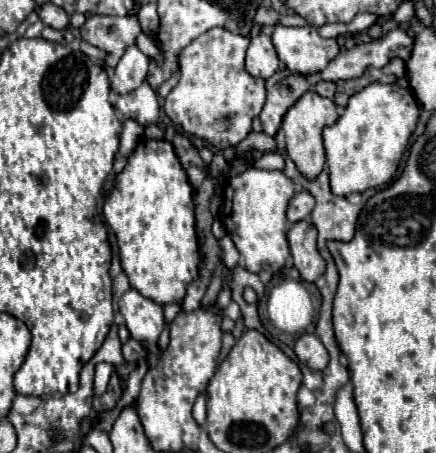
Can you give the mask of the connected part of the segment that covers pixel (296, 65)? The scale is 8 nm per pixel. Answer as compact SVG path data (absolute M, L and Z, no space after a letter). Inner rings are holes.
M278 23L272 43L286 69L300 75L320 73L340 53L336 39L324 39L312 25L286 27Z

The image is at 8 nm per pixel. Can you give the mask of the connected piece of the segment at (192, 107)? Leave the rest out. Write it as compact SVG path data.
M210 29L200 35L182 49L180 79L164 101L164 111L172 123L180 125L188 135L208 141L214 149L236 147L252 131L252 119L264 107L264 79L252 77L244 69L248 41L226 29Z

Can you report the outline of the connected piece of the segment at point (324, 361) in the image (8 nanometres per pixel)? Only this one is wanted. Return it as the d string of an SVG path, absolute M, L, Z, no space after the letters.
M314 333L300 335L294 345L294 353L302 363L306 363L314 371L320 371L328 365L328 351Z

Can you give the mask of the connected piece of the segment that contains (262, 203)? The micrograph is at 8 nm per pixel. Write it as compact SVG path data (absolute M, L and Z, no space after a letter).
M248 169L232 179L224 187L222 223L232 237L236 249L244 259L244 267L252 273L280 271L290 255L286 239L286 209L294 197L294 183L282 171Z

